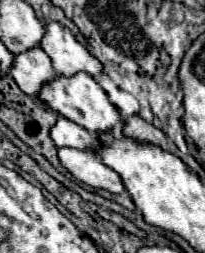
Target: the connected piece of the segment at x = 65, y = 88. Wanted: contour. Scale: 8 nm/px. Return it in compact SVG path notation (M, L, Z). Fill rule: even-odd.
M77 72L73 76L57 76L55 80L47 82L41 90L39 90L39 100L51 108L53 112L57 112L59 116L65 116L67 120L81 124L83 128L91 130L91 132L113 132L113 128L119 124L121 116L117 112L117 108L109 102L105 90L85 72Z

